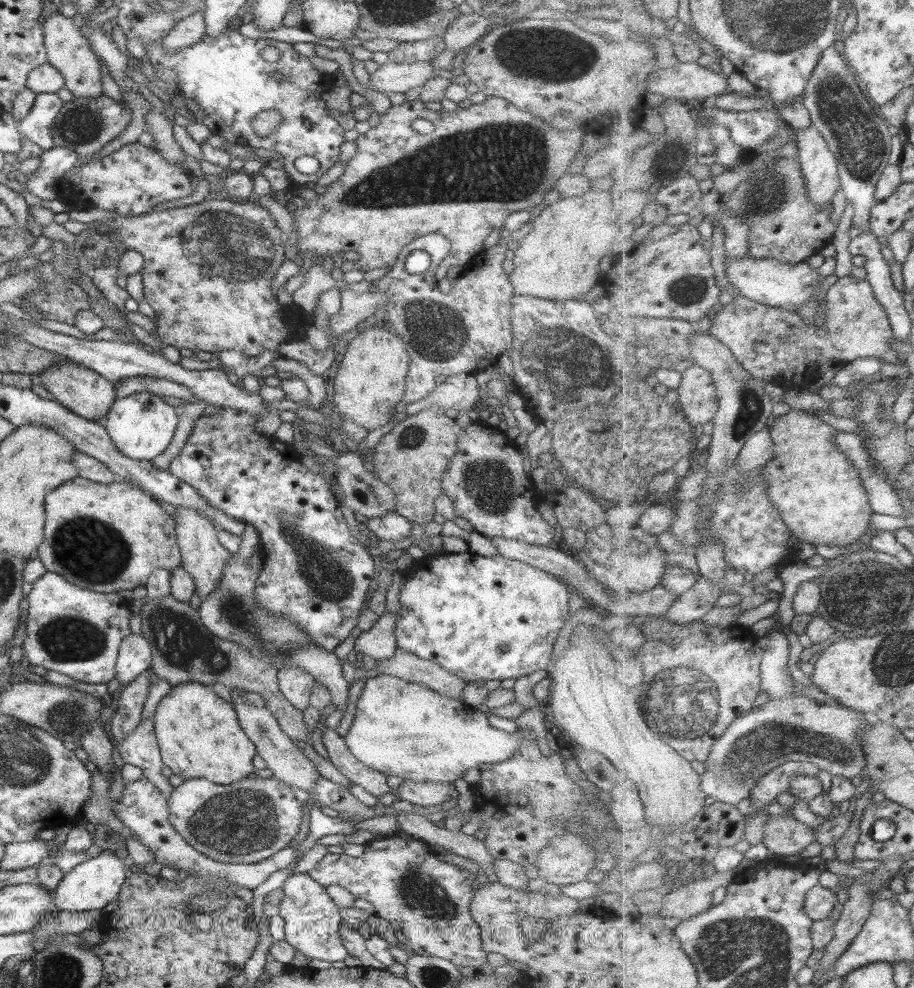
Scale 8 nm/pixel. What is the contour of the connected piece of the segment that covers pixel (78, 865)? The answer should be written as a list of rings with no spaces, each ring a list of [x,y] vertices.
[[[103,849],[94,858],[76,859],[69,872],[63,875],[58,885],[53,889],[54,903],[59,910],[83,912],[101,909],[107,902],[116,900],[121,884],[126,877],[126,867],[121,863],[119,855]]]

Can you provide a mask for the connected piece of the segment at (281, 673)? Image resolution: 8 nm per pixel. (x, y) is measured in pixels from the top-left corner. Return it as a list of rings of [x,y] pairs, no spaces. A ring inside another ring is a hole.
[[[289,666],[278,669],[278,689],[280,693],[297,710],[307,707],[307,699],[312,693],[314,678],[298,666]]]

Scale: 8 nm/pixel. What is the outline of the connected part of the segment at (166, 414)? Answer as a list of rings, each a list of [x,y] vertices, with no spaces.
[[[136,392],[116,398],[108,408],[101,425],[107,431],[115,450],[131,460],[151,461],[169,446],[179,412],[150,392]]]

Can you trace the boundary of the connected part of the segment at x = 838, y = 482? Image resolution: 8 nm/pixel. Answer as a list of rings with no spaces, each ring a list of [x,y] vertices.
[[[791,408],[788,413],[781,415],[775,420],[773,426],[770,427],[770,431],[772,434],[773,445],[775,445],[775,448],[773,448],[773,455],[775,456],[773,456],[773,459],[769,460],[769,463],[766,465],[767,472],[765,472],[765,479],[767,479],[767,483],[769,483],[767,495],[771,497],[773,505],[775,505],[777,507],[777,511],[781,513],[781,519],[785,521],[785,524],[789,525],[789,529],[791,529],[791,533],[793,533],[793,537],[805,542],[810,542],[814,545],[827,544],[844,548],[849,544],[855,543],[859,538],[861,538],[861,536],[867,533],[869,522],[871,522],[871,516],[874,514],[872,504],[870,503],[870,496],[868,495],[867,489],[865,489],[860,472],[857,472],[857,468],[851,464],[851,460],[849,460],[848,456],[845,456],[845,453],[841,452],[839,446],[835,444],[838,430],[827,424],[827,422],[823,422],[823,420],[813,412],[805,412]]]

